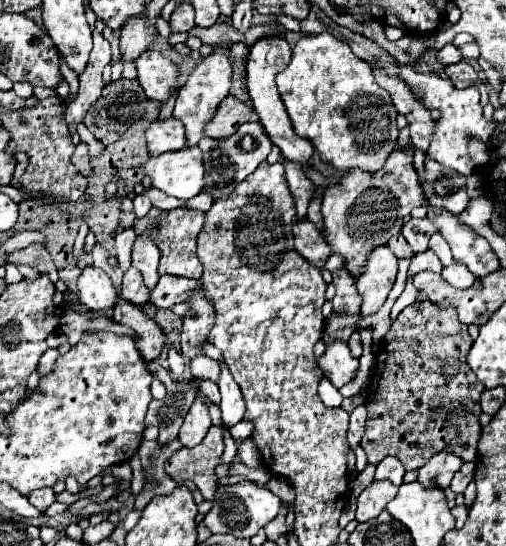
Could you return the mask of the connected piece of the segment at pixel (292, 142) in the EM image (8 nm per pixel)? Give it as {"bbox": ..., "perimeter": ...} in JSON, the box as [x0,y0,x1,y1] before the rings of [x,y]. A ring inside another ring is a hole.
{"bbox":[247,38,313,166],"perimeter":[[[259,38],[251,50],[249,50],[249,60],[247,60],[247,90],[253,102],[253,110],[259,116],[259,122],[263,124],[267,136],[271,138],[271,142],[275,146],[281,148],[281,154],[289,160],[297,160],[305,166],[311,166],[311,154],[313,154],[313,146],[309,140],[299,138],[289,122],[289,114],[279,98],[277,86],[275,86],[275,76],[279,70],[283,70],[291,60],[291,48],[289,44],[269,44],[267,38]]]}

